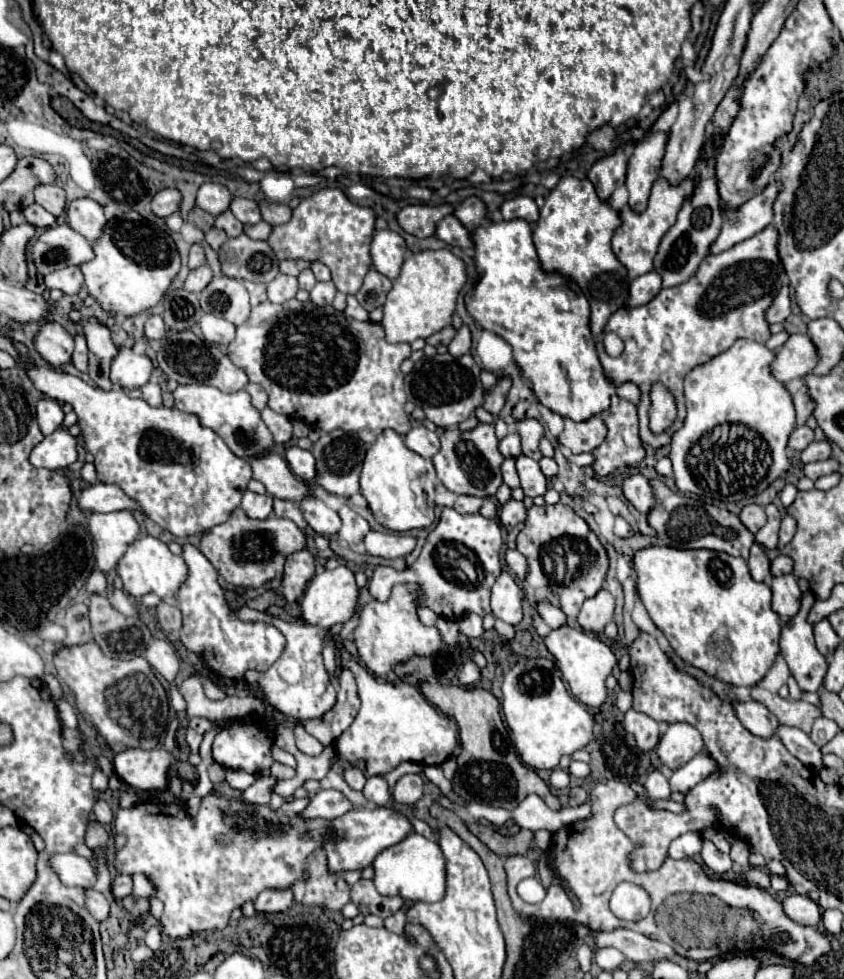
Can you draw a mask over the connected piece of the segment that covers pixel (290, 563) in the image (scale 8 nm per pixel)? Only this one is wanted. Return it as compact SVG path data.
M307 549L293 553L285 563L285 575L283 575L281 585L277 587L277 593L283 595L289 603L297 601L301 593L305 591L307 581L313 577L313 573L315 573L313 555Z

